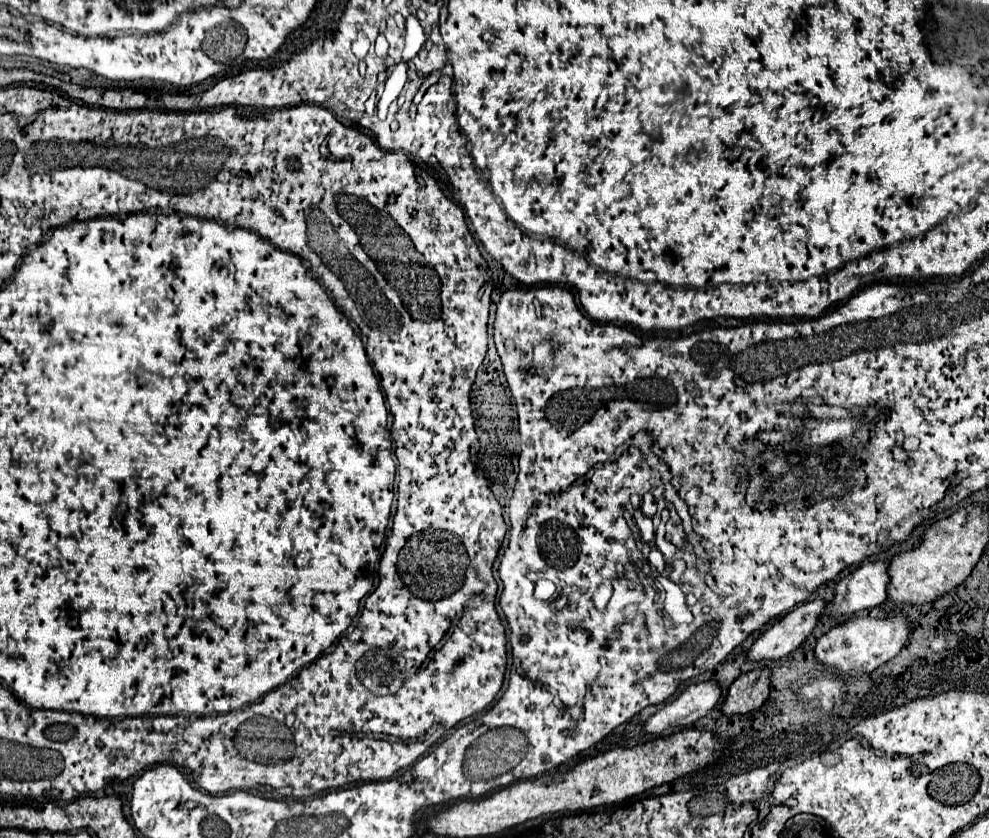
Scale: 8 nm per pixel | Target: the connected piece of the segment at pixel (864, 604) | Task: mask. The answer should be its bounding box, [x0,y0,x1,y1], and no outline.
[825,562,889,614]

